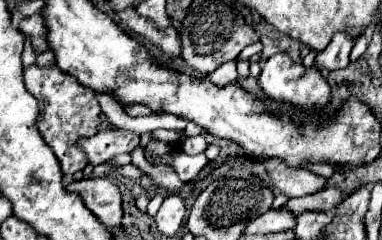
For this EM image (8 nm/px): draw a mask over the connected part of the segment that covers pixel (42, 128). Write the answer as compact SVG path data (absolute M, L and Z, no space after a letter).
M32 64L24 68L24 80L26 80L26 90L38 98L40 116L38 116L36 128L42 134L44 142L54 150L62 166L62 174L74 174L78 170L84 170L84 166L88 164L88 158L84 150L80 150L78 140L94 136L104 122L96 94L90 88L80 86L76 78L72 78L70 74L64 74L56 66Z

